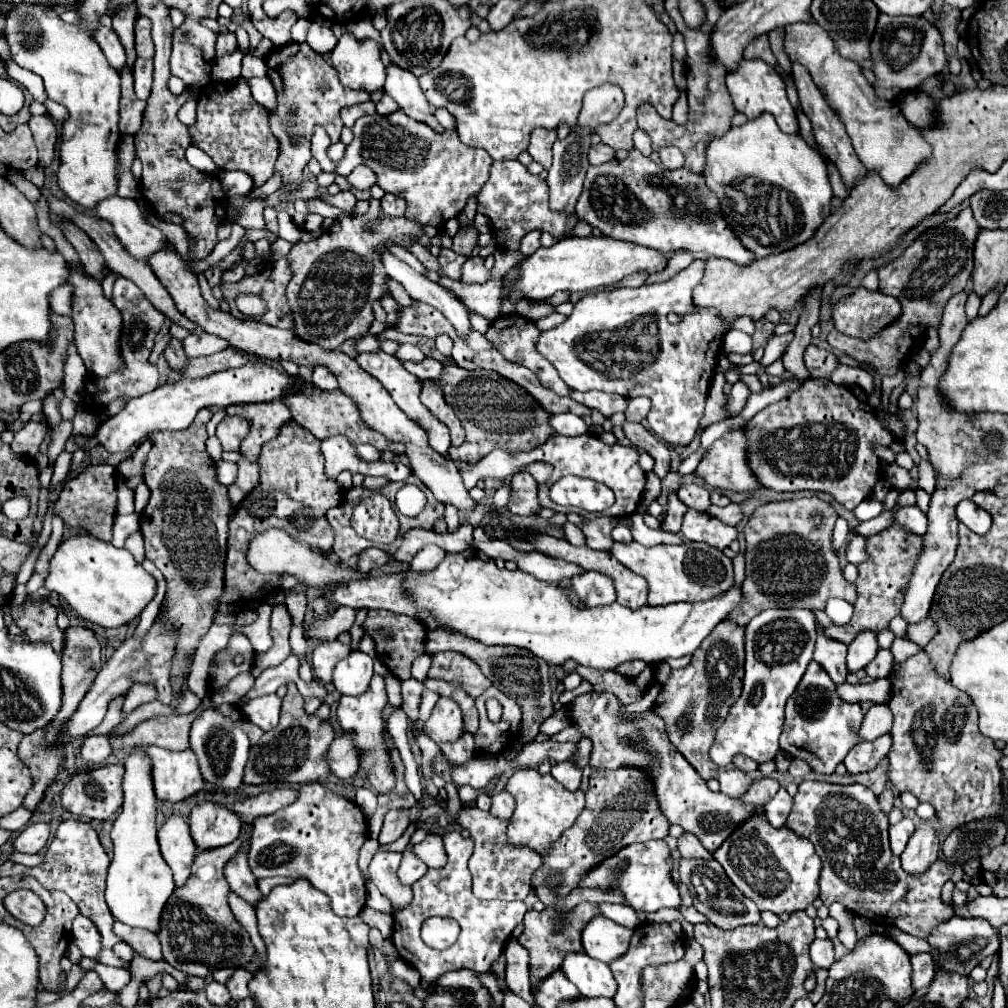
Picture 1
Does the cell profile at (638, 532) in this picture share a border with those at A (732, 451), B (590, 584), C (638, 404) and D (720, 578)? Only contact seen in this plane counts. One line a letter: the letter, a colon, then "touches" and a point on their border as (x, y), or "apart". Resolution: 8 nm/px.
A: apart
B: apart
C: apart
D: touches (657, 544)

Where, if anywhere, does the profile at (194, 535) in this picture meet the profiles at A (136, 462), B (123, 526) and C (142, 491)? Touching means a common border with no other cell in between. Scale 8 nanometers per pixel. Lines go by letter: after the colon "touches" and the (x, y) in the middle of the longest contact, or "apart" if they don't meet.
A: touches (147, 455)
B: touches (139, 521)
C: touches (149, 496)

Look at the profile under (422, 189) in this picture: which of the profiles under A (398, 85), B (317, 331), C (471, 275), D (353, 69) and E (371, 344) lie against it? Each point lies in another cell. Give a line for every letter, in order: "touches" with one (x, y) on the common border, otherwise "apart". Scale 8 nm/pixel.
A: touches (421, 122)
B: touches (413, 220)
C: apart
D: apart
E: apart

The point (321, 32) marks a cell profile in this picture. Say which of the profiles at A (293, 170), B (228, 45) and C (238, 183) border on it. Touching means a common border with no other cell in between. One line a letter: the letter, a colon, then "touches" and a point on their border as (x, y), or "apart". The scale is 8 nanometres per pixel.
A: touches (313, 49)
B: apart
C: apart

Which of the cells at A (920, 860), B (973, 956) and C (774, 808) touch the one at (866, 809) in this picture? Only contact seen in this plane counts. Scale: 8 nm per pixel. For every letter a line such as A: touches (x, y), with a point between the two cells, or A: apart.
A: touches (910, 872)
B: touches (938, 924)
C: touches (789, 811)

